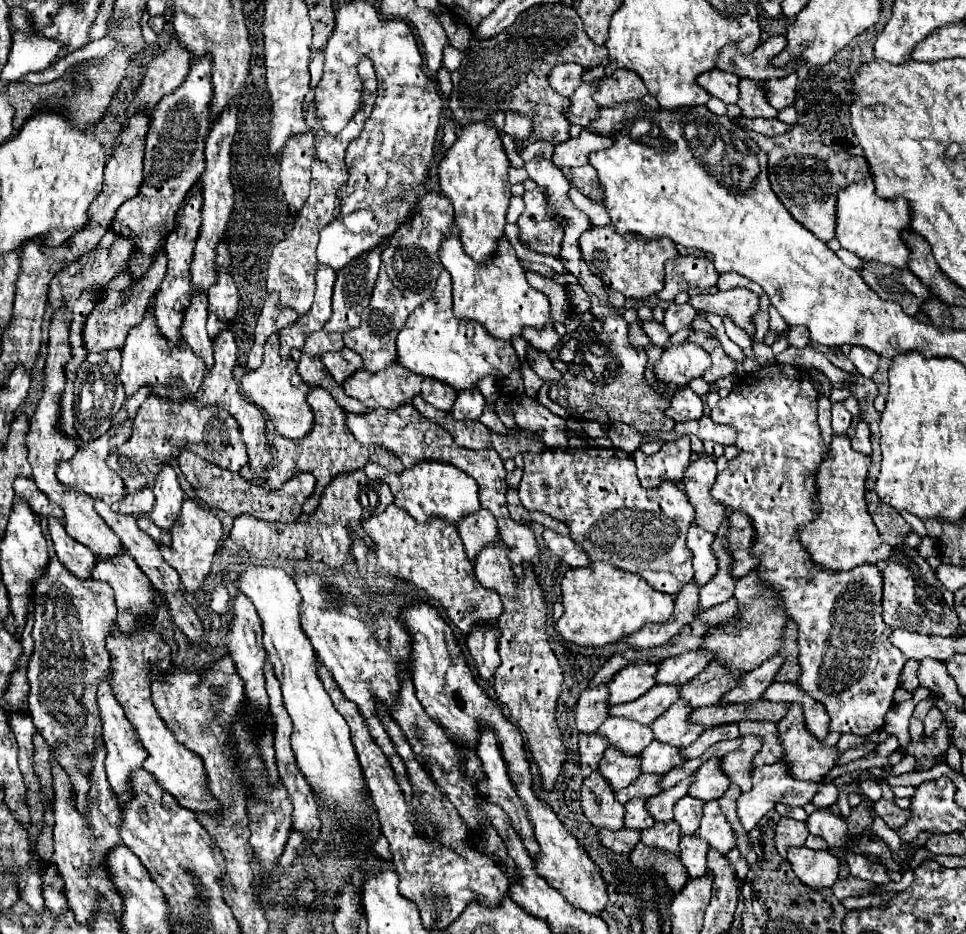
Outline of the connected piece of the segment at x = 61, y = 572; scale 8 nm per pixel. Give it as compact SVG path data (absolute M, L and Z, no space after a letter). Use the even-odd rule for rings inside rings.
M51 557L45 573L35 583L35 649L29 661L29 713L51 747L59 751L59 763L67 769L75 787L75 803L83 813L87 807L91 751L95 739L101 737L101 719L97 709L97 685L103 675L109 675L109 655L105 639L115 621L115 599L107 583L95 579L75 579Z

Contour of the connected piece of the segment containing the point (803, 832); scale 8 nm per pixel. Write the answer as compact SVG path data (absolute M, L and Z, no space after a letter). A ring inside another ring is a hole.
M781 817L777 823L777 833L775 833L775 845L781 857L787 855L787 845L805 845L805 839L809 835L809 829L805 821L795 821L789 817Z

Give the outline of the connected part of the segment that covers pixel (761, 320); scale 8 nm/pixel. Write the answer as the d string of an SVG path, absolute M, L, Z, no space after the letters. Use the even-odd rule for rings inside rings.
M757 311L757 313L755 313L755 327L757 327L757 331L755 331L753 339L755 339L757 343L763 343L765 335L767 335L767 331L769 331L769 315L767 315L767 311Z

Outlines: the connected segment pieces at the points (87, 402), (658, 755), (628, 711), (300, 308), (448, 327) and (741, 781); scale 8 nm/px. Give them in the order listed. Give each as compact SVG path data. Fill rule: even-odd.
M103 351L103 353L87 353L85 363L77 371L75 379L75 431L81 441L91 437L99 437L111 425L113 415L125 403L127 417L133 419L139 405L147 399L151 391L137 391L135 395L125 395L123 383L119 383L119 367L121 367L121 351ZM127 399L127 401L125 401Z
M653 741L647 747L647 751L641 753L641 773L665 775L673 767L679 767L681 763L683 763L681 751L661 741Z
M655 685L645 695L641 695L639 699L635 699L631 703L613 705L609 709L609 715L625 717L625 719L637 721L641 725L649 725L661 713L665 713L669 709L669 705L673 705L677 699L679 699L679 695L677 695L675 685Z
M363 57L359 61L359 77L363 79L363 105L357 111L357 115L351 119L351 123L347 123L347 127L337 133L337 135L327 135L321 127L317 129L317 153L319 153L319 161L317 165L311 167L313 175L311 175L311 195L305 201L305 205L301 207L301 211L297 211L295 221L293 221L293 229L291 233L279 241L273 247L271 259L269 259L269 271L267 271L267 289L269 291L277 291L281 297L281 303L285 307L295 309L299 315L305 315L313 303L313 293L315 293L315 271L317 271L317 257L315 257L315 249L319 243L319 231L329 225L341 211L339 205L339 187L343 187L343 183L347 183L347 167L345 167L345 149L347 143L351 139L355 139L355 135L359 135L359 131L363 129L363 123L367 121L367 115L375 103L377 97L377 79L375 79L375 71L373 71L373 63L371 59Z
M447 271L439 275L433 295L421 307L411 311L403 331L397 335L397 355L405 369L435 377L453 389L477 387L477 381L483 375L493 375L497 381L505 379L519 367L517 357L513 363L513 353L511 343L495 341L479 323L465 323L451 315L451 277Z
M743 735L741 737L741 747L727 753L721 759L721 767L723 773L741 787L741 791L749 791L751 789L751 759L753 755L759 751L761 743L755 735Z

